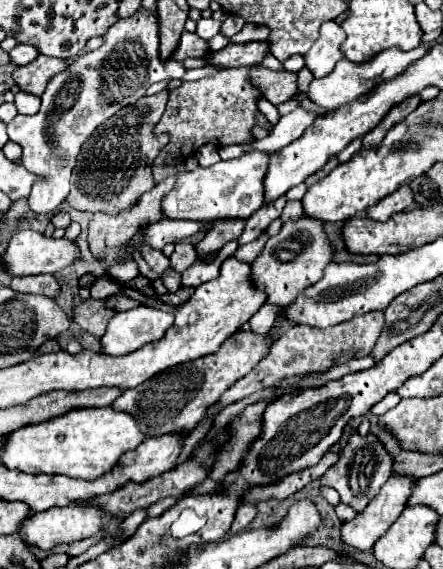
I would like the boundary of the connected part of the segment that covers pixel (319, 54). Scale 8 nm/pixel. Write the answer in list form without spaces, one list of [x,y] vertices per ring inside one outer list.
[[[324,22],[320,26],[320,38],[304,54],[306,68],[312,72],[314,78],[328,76],[334,70],[336,62],[344,58],[342,42],[344,42],[344,30],[336,22]]]

